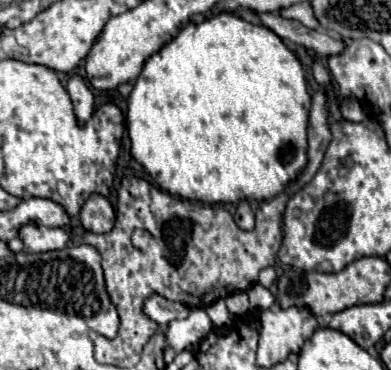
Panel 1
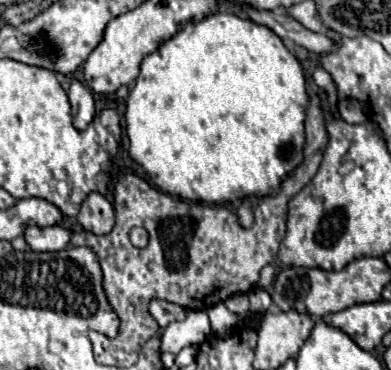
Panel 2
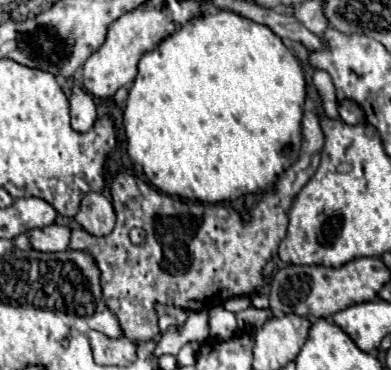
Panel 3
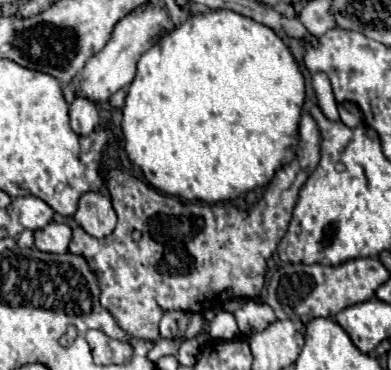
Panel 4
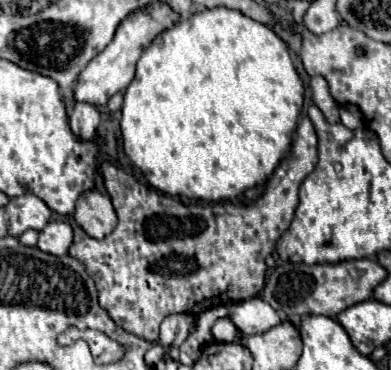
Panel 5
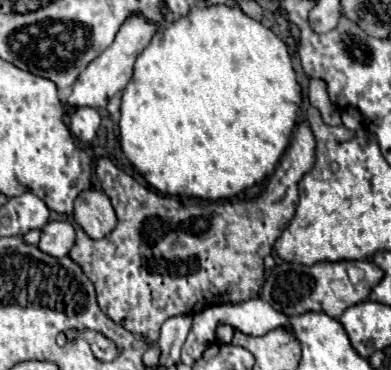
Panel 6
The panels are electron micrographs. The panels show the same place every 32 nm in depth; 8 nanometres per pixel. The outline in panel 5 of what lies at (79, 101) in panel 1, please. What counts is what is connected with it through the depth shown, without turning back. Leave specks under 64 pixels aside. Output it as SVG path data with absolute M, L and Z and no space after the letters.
M74 104L70 110L70 128L78 138L92 138L100 124L100 114L92 104Z

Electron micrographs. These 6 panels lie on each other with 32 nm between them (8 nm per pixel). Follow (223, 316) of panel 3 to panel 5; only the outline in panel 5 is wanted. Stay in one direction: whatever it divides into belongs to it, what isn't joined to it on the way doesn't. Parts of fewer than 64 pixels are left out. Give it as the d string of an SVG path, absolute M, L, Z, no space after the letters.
M228 316L216 320L216 324L212 326L212 336L218 342L232 342L238 334L238 328L232 324L232 320L228 320Z

